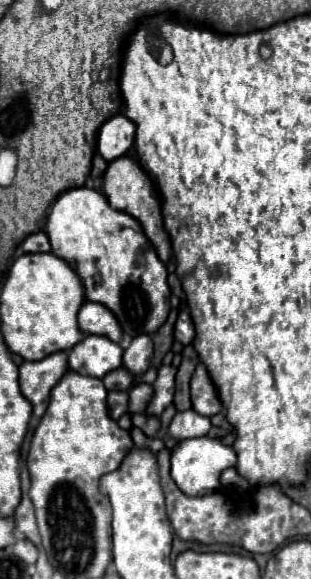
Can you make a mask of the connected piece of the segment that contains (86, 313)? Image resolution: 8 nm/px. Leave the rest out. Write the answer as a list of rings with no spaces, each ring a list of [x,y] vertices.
[[[85,302],[79,310],[79,328],[83,334],[107,336],[113,342],[121,342],[121,328],[109,308],[97,302]]]

